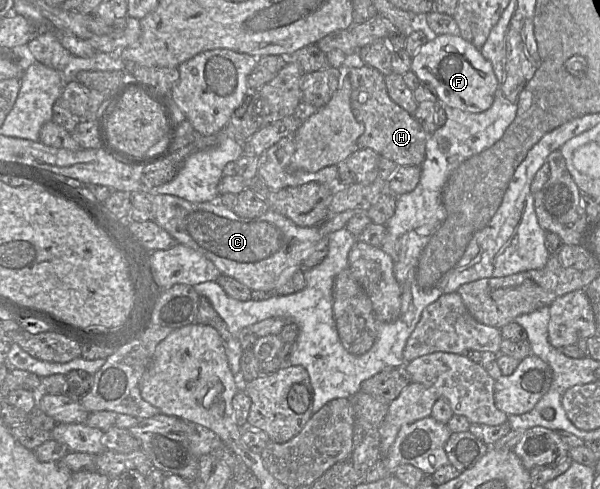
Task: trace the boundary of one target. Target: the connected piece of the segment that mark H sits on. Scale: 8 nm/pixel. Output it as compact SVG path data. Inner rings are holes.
M357 62L348 65L348 75L351 83L351 110L356 120L364 125L364 132L356 141L357 148L370 148L398 166L421 166L428 135L413 114L390 98L385 76L377 69Z

